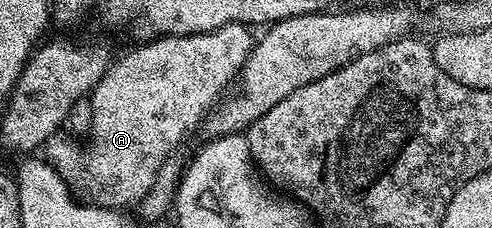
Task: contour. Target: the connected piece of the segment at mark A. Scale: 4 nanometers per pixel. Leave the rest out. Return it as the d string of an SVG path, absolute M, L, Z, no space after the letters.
M227 24L222 28L216 28L210 32L199 32L197 34L187 34L186 36L163 36L142 43L140 46L137 46L141 48L135 49L134 52L127 53L122 60L114 59L109 67L105 69L103 78L93 87L91 93L93 119L87 133L87 139L89 139L89 141L87 141L86 144L80 144L79 141L72 140L72 138L77 139L72 135L69 135L70 137L63 136L63 134L53 135L49 140L45 141L43 145L44 159L65 179L65 183L69 185L70 189L72 189L78 197L84 198L90 204L100 204L105 208L121 210L124 209L124 204L133 203L134 205L136 202L139 202L142 197L147 194L147 190L153 185L155 178L159 174L159 170L163 167L166 160L170 159L170 157L176 153L173 151L176 150L177 143L179 143L196 124L198 127L198 125L204 121L205 117L213 111L218 101L226 95L225 87L227 87L232 80L234 83L234 81L238 79L241 67L244 66L245 60L248 58L249 52L255 43L255 36L252 36L249 32L252 31L250 31L246 25Z

